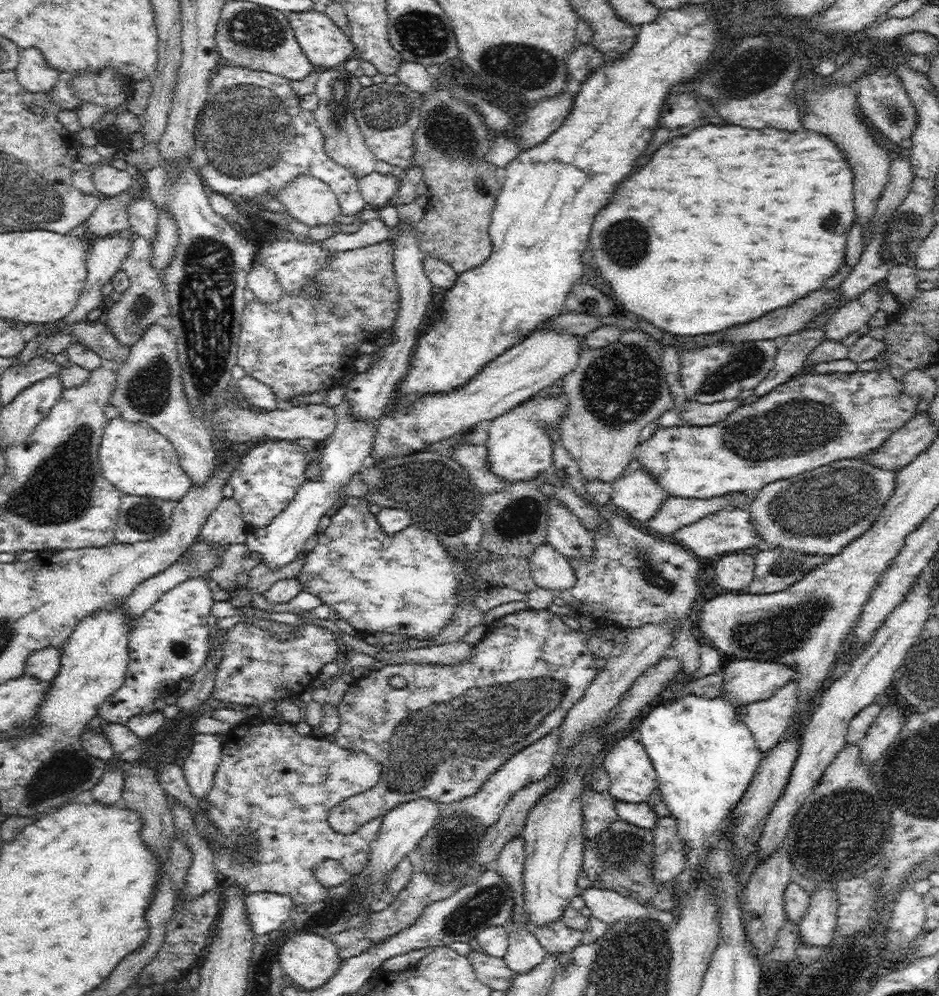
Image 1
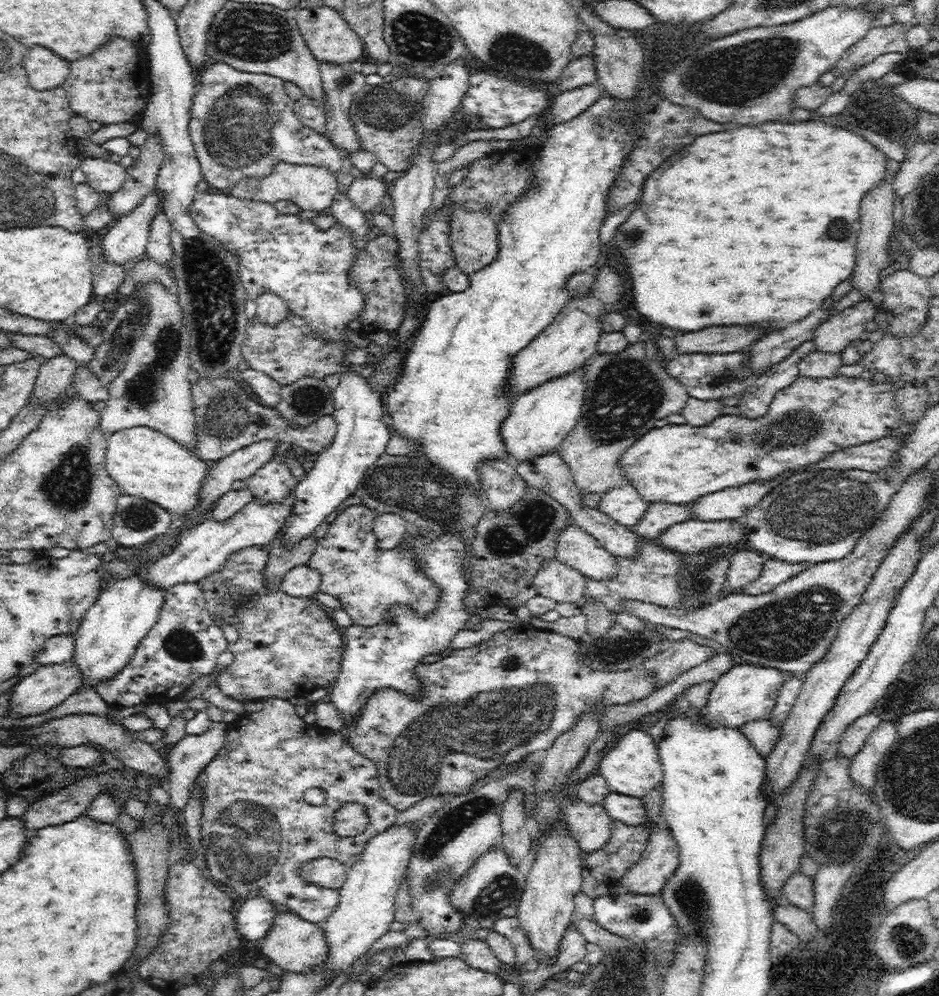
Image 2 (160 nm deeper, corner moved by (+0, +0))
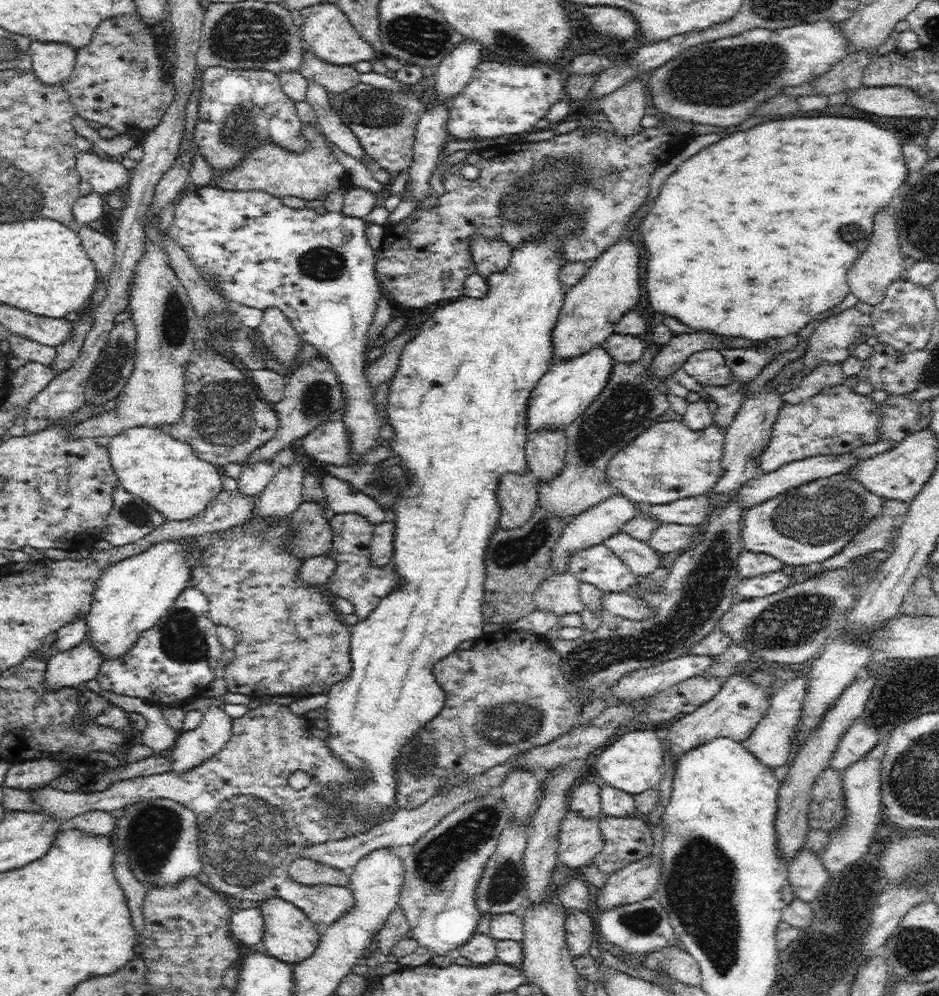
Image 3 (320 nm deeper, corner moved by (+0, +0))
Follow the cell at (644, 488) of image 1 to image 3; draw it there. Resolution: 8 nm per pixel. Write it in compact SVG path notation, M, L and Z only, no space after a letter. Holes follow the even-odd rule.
M613 494L608 500L600 502L581 512L571 521L565 524L560 538L555 544L555 553L553 554L550 568L547 575L554 572L566 572L569 570L568 562L572 558L572 554L578 551L587 550L589 547L603 544L608 538L622 531L623 526L634 518L638 508L636 503L630 498L626 498L623 494Z

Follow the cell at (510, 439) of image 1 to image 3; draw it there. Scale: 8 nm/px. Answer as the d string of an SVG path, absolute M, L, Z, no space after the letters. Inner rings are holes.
M601 345L579 357L552 363L532 390L528 402L527 432L536 434L540 430L565 430L576 421L576 418L580 418L602 393L612 368L614 368L612 355L606 349L602 349Z

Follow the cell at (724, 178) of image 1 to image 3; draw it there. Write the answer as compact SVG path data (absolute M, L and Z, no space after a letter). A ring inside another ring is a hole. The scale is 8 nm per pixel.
M816 116L816 118L788 118L778 122L766 122L754 126L746 132L736 132L720 142L700 150L696 156L686 160L676 174L672 174L662 186L652 210L638 228L642 242L648 252L648 276L646 290L650 296L652 309L678 318L688 324L692 331L709 330L722 337L744 336L753 341L766 338L799 337L798 332L806 328L818 312L826 310L828 302L842 302L849 292L846 286L846 270L852 266L858 254L862 254L872 238L872 218L882 206L888 206L892 194L906 180L906 164L902 154L902 141L892 130L884 130L872 122L858 118L836 118L836 116Z

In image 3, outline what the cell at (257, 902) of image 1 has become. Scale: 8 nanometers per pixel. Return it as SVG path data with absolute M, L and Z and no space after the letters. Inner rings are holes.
M246 908L232 914L232 939L241 945L260 945L264 935L264 915L260 908Z

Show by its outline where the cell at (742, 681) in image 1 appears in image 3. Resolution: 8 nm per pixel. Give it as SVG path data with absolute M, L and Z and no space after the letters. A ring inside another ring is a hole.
M736 670L723 683L722 689L714 698L710 698L708 702L704 702L702 706L698 706L690 714L679 716L673 721L674 724L668 728L666 739L673 756L673 764L676 764L676 760L682 754L686 754L688 750L702 746L704 742L710 742L710 740L720 736L735 739L736 742L740 743L746 740L770 706L770 689L770 687L758 685L746 671Z

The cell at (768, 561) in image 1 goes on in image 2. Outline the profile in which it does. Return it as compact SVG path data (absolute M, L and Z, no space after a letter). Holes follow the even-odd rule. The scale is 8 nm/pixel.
M765 557L760 576L756 580L749 582L742 592L756 596L774 590L776 586L794 578L799 572L806 570L806 566L801 562L786 562L777 558Z

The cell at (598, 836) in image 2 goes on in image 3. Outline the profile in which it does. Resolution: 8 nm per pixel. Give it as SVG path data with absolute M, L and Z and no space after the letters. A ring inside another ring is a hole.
M567 810L559 828L558 860L564 866L580 873L602 850L599 817L582 818L574 810Z

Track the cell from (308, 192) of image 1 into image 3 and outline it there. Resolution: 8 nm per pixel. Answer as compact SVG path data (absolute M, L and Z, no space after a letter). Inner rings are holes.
M303 123L301 131L308 144L308 147L302 152L288 151L288 149L276 146L272 141L261 142L258 148L251 150L243 158L243 161L240 161L232 170L213 177L213 185L222 190L261 190L280 199L288 196L296 196L297 198L302 198L304 201L326 200L328 194L335 192L335 190L338 190L342 186L342 178L346 178L344 176L346 169L340 164L340 161L334 155L334 151L330 149L330 145L326 141L327 138L319 129L312 127L308 123Z

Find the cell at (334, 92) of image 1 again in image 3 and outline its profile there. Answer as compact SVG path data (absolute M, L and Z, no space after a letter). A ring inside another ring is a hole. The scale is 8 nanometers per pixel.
M312 51L304 52L299 70L304 78L317 82L328 92L340 94L361 82L361 73L352 65L338 65L318 59Z

